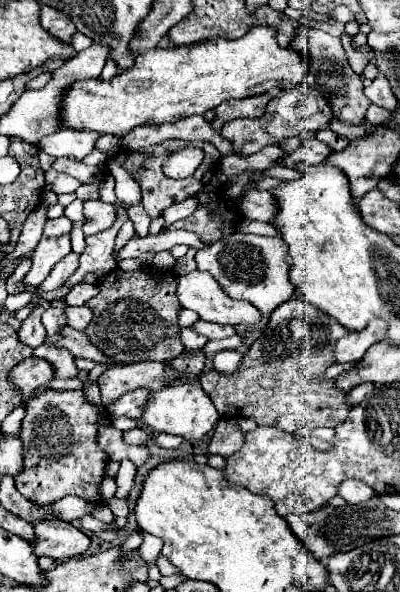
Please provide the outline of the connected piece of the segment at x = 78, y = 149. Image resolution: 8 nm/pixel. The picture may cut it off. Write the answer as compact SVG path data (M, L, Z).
M62 130L58 134L46 136L42 140L42 150L50 156L72 156L76 160L82 160L84 156L88 156L94 150L96 140L102 136L98 132L86 132L90 136L74 136L78 134L76 130Z

